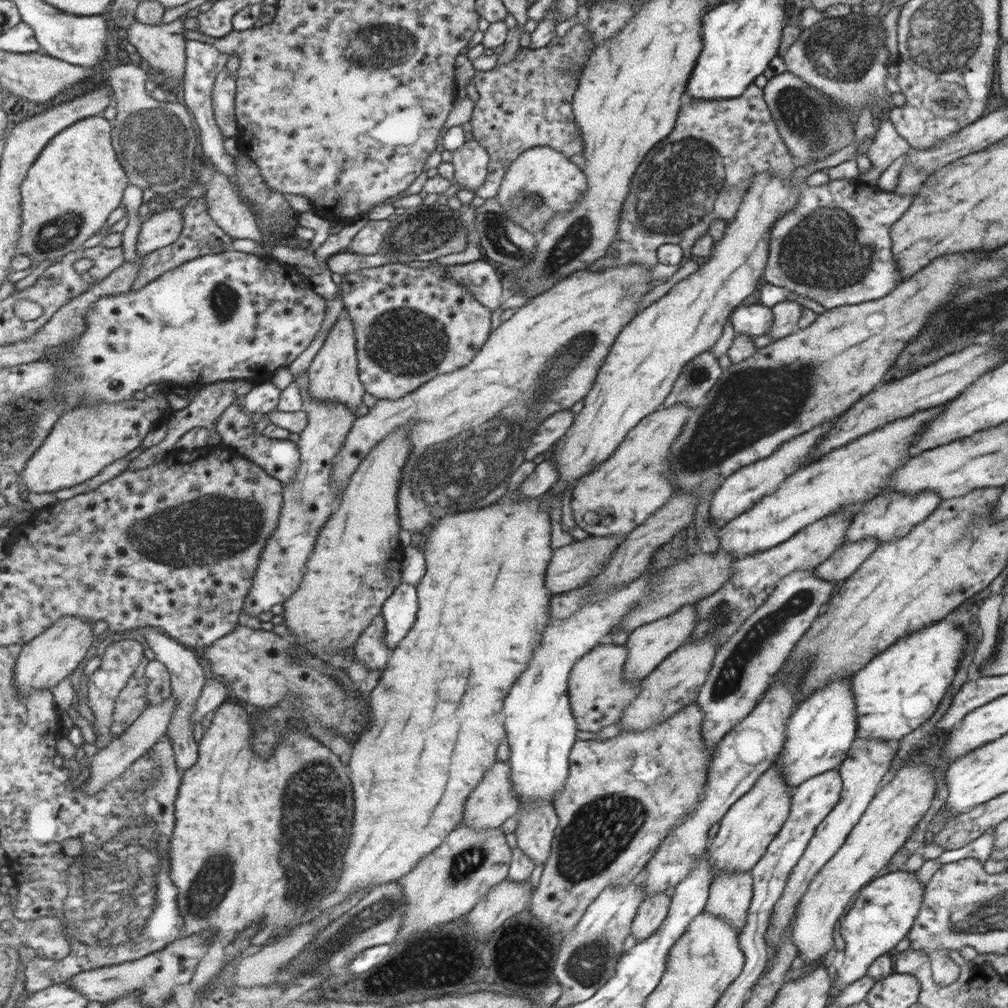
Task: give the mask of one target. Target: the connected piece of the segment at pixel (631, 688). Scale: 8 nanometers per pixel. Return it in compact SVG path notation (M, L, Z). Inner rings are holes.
M609 641L591 650L591 656L583 656L567 677L567 688L571 688L571 704L575 704L575 724L579 731L597 733L603 726L617 722L622 716L623 708L639 695L639 682L623 682L622 668L626 663L626 648Z

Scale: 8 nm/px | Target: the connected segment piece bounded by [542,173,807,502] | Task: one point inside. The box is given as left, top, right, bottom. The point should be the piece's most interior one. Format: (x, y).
(651, 350)

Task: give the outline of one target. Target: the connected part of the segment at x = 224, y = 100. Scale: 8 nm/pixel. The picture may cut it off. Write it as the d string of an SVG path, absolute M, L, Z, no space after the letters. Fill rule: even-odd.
M228 69L218 75L215 83L213 104L215 109L215 118L217 124L222 128L223 136L228 138L239 135L240 124L236 115L236 96L237 96L237 79L232 76Z

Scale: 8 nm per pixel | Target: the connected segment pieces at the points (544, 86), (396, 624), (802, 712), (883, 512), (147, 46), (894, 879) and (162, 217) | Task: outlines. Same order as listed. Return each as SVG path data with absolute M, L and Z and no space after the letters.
M576 24L568 33L565 33L564 36L559 38L559 42L553 44L552 46L545 45L544 47L537 49L528 49L522 48L518 51L517 55L511 59L511 61L506 62L506 64L497 64L490 70L481 70L475 69L474 75L471 78L471 84L475 86L475 90L477 90L479 97L479 101L474 103L474 108L472 109L472 115L470 116L470 124L471 124L471 134L472 138L475 139L486 151L488 154L488 163L487 163L487 173L489 174L486 177L486 181L481 184L481 187L477 191L475 191L475 195L482 199L494 199L495 194L499 191L499 188L502 186L502 179L506 174L506 171L513 160L521 154L527 148L533 148L538 146L548 146L549 148L553 148L562 152L565 156L573 156L573 154L579 154L583 151L584 148L584 140L580 135L580 128L578 124L574 120L573 113L573 96L575 90L577 90L578 78L570 77L567 73L562 73L560 71L560 62L564 60L564 58L570 58L570 60L576 60L578 56L582 56L582 54L586 54L587 48L589 48L589 42L587 42L587 32L586 28L582 25Z
M400 582L393 594L382 604L382 641L387 649L395 649L398 642L407 634L415 620L417 609L416 587Z
M851 677L831 680L827 686L815 690L811 696L805 698L805 702L799 703L795 708L786 726L786 740L773 764L780 768L787 786L797 788L804 780L835 769L849 754L849 748L856 738L855 710L849 681Z
M885 491L861 505L861 511L851 518L847 534L844 535L845 543L857 542L861 539L875 538L876 543L886 543L905 536L911 527L919 526L922 520L929 518L936 510L941 498L931 491L915 492L904 495L897 491Z
M183 13L177 19L167 24L145 24L140 20L136 20L131 28L127 31L127 40L133 44L138 50L136 58L142 62L150 72L158 72L163 74L164 80L167 84L184 84L186 75L186 44L185 26L183 26L183 19L186 13Z
M901 869L872 880L859 891L858 898L851 904L839 926L839 936L844 948L841 966L836 969L836 981L832 982L835 993L861 979L878 956L885 954L910 932L911 922L917 918L915 914L918 914L922 904L921 898L925 898L919 881L915 872Z
M165 209L142 223L137 251L141 257L177 242L184 228L182 209Z

